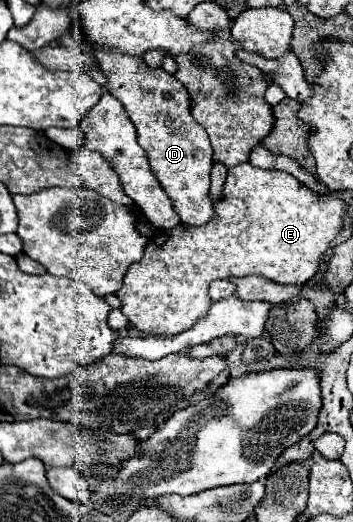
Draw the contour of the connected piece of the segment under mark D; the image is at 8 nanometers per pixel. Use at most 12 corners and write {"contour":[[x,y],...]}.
{"contour":[[94,48],[184,224],[214,216],[212,146],[190,94],[142,58]]}

